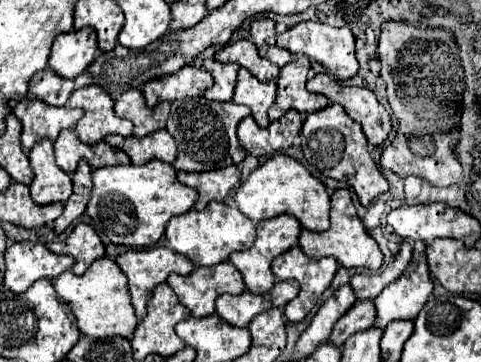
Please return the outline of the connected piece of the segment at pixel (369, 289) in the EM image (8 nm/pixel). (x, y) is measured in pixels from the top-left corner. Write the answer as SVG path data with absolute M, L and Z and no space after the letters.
M402 239L402 249L400 249L400 253L396 255L394 263L392 263L386 271L382 271L382 273L370 273L370 275L354 275L354 277L352 277L350 285L354 287L356 297L358 297L358 299L374 299L376 295L380 295L380 291L382 291L388 283L392 283L394 279L398 279L398 277L404 273L404 269L406 269L406 265L408 265L410 257L412 257L410 241L408 241L408 239Z

